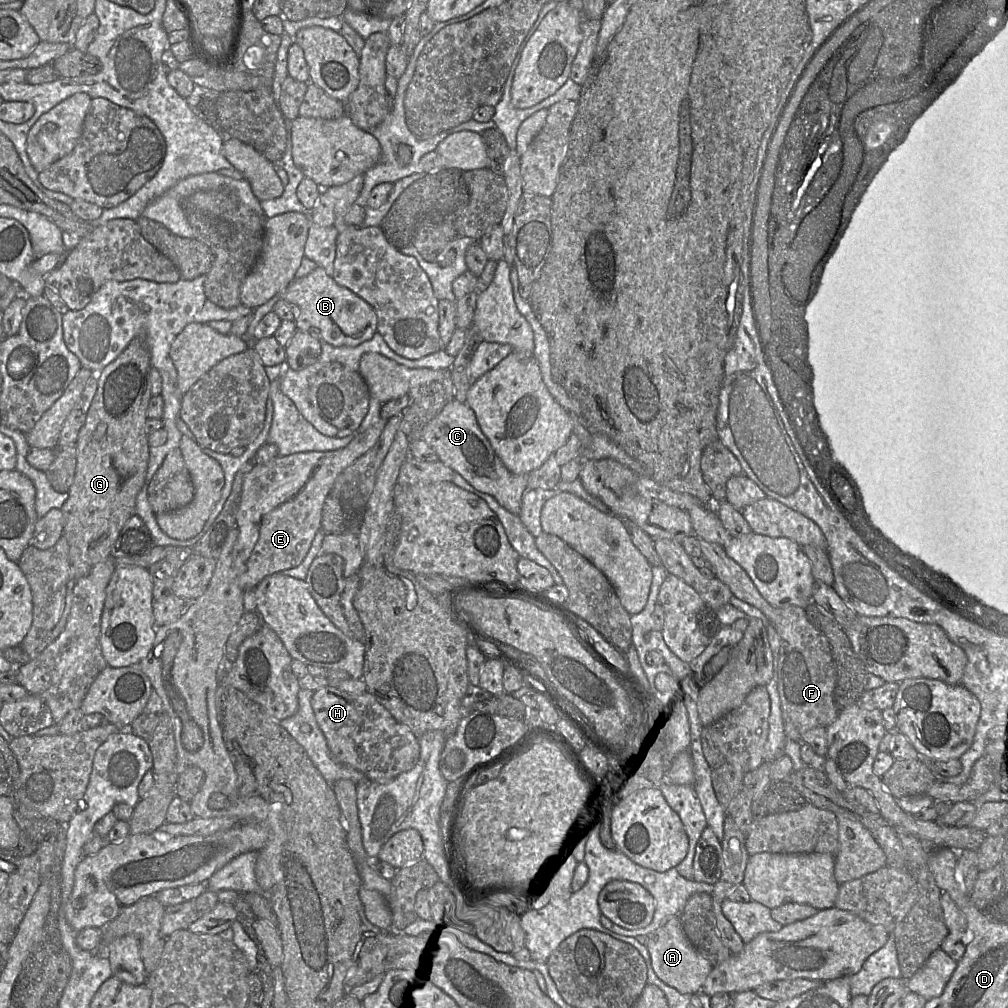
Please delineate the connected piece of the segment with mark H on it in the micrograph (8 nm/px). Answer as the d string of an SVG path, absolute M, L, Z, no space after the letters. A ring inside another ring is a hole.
M327 685L313 692L311 706L334 759L362 772L370 781L388 783L418 762L419 738L396 721L372 694L350 694Z

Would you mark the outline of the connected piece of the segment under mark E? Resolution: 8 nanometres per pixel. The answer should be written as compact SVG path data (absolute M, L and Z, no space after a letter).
M380 418L364 432L356 432L354 439L344 448L278 456L264 465L255 465L246 474L237 512L239 537L232 550L233 569L244 591L254 589L268 575L302 563L321 529L323 505L336 478L374 446L386 421Z

